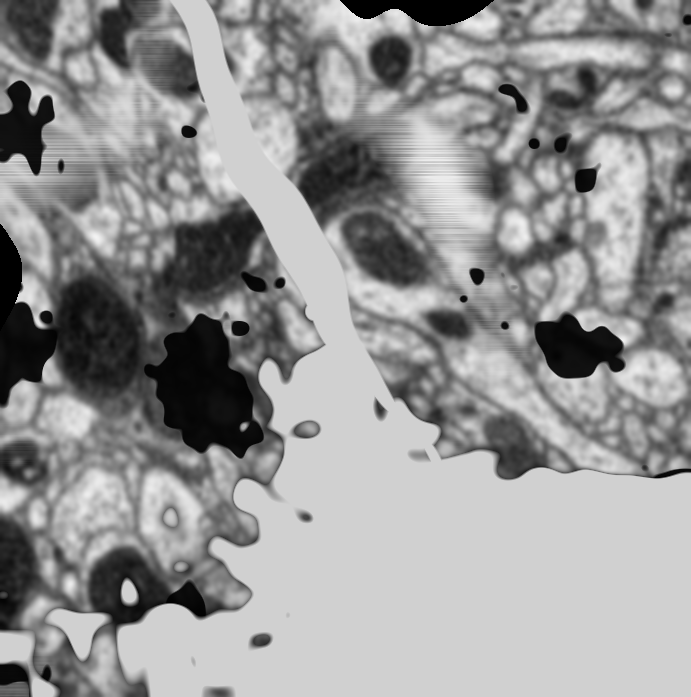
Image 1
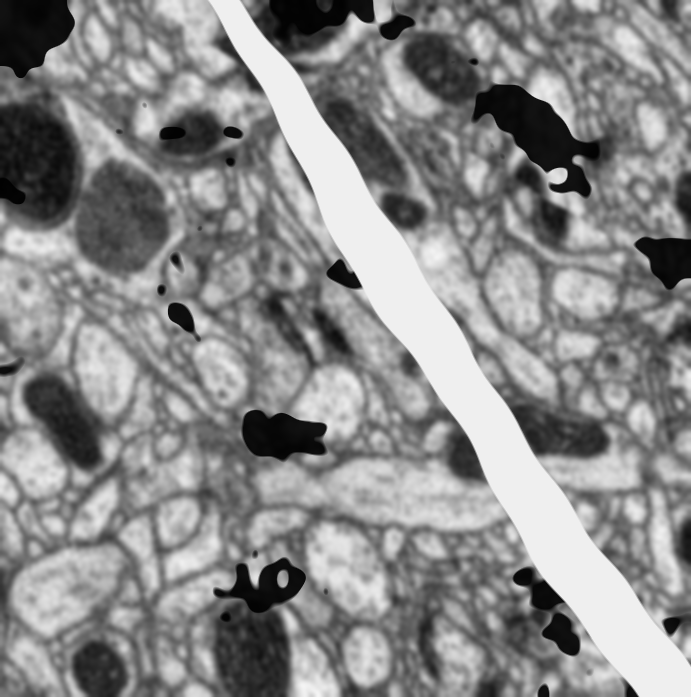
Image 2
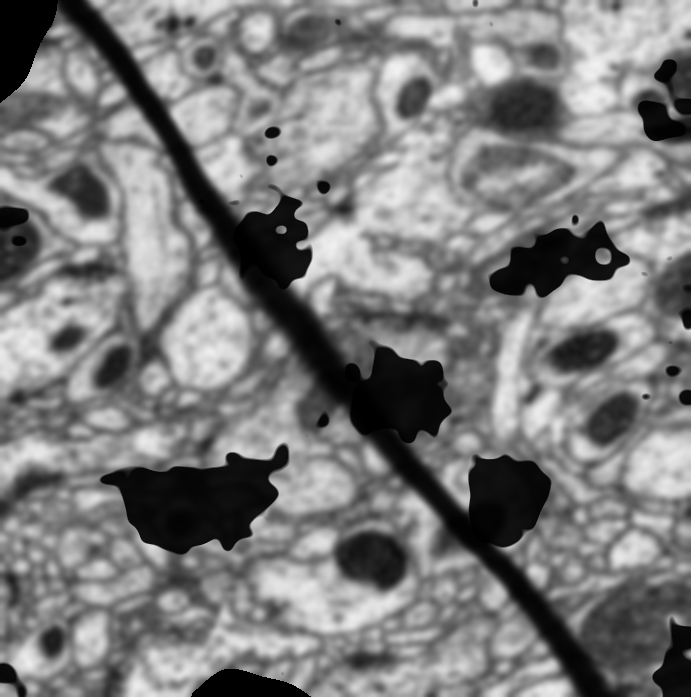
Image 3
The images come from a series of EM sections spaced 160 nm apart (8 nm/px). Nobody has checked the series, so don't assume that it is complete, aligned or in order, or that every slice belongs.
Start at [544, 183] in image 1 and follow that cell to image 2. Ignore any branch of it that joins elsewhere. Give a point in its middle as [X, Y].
[481, 36]

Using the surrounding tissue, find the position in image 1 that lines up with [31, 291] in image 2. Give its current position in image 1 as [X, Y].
[106, 478]

